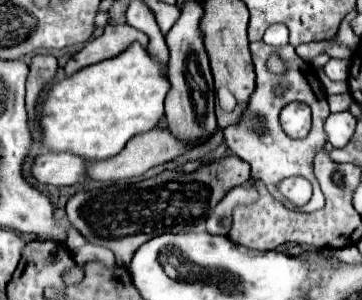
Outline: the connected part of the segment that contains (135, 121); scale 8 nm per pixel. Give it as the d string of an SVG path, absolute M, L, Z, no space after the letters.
M133 42L123 54L111 60L87 66L73 78L57 82L45 98L41 118L43 142L53 152L35 158L31 168L33 178L53 186L81 182L87 176L89 162L119 154L129 138L155 128L157 122L163 120L163 100L169 88L171 84L165 76L163 64L139 42Z

